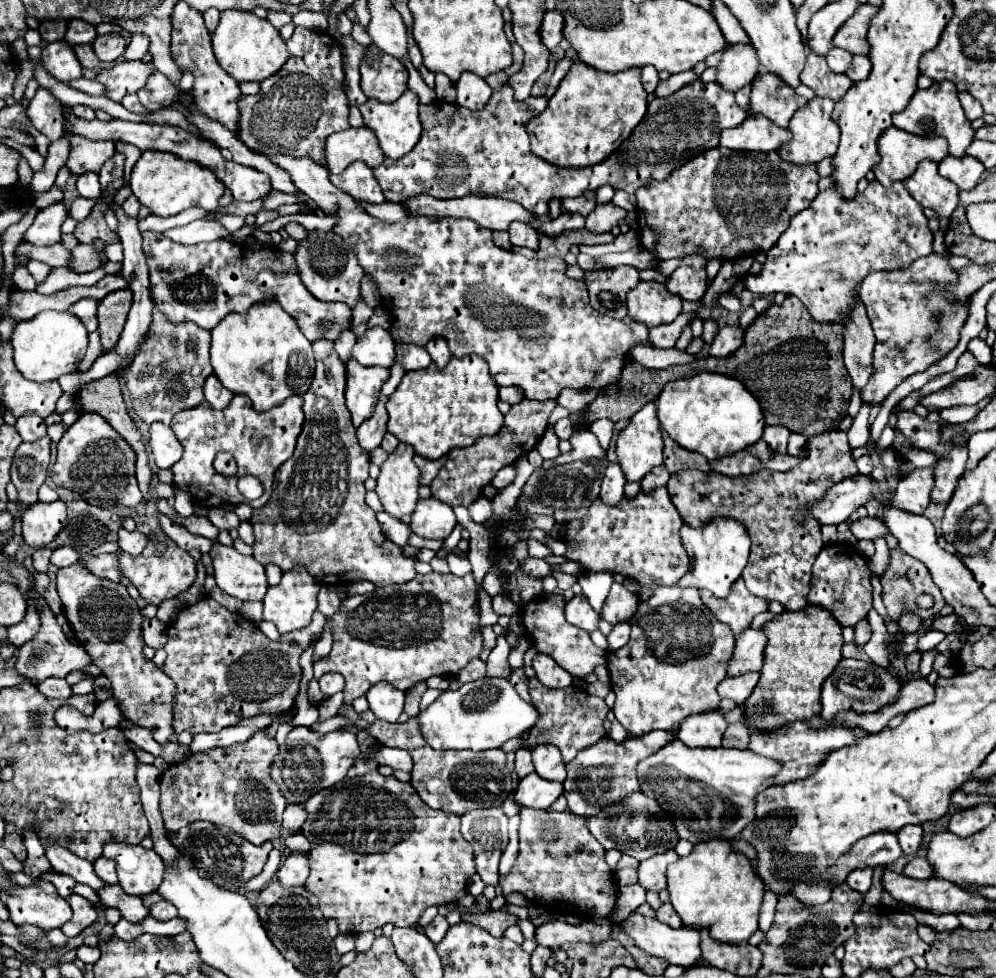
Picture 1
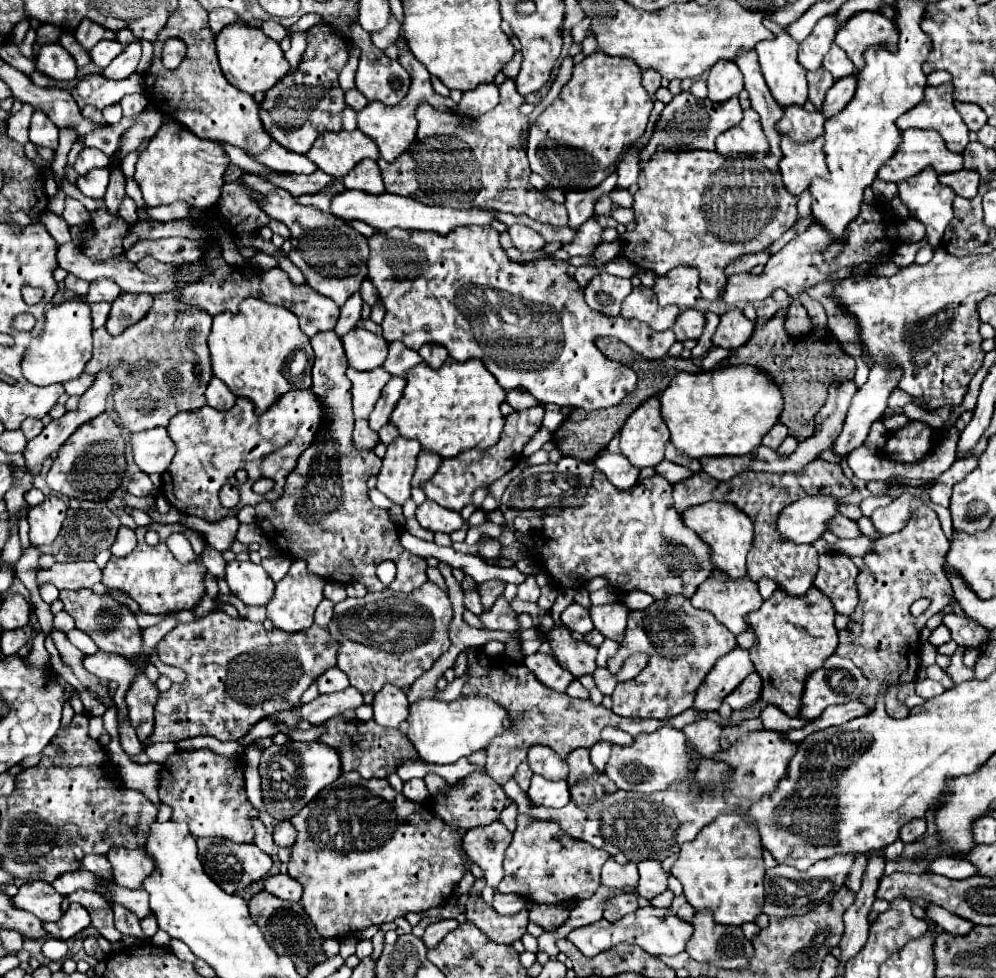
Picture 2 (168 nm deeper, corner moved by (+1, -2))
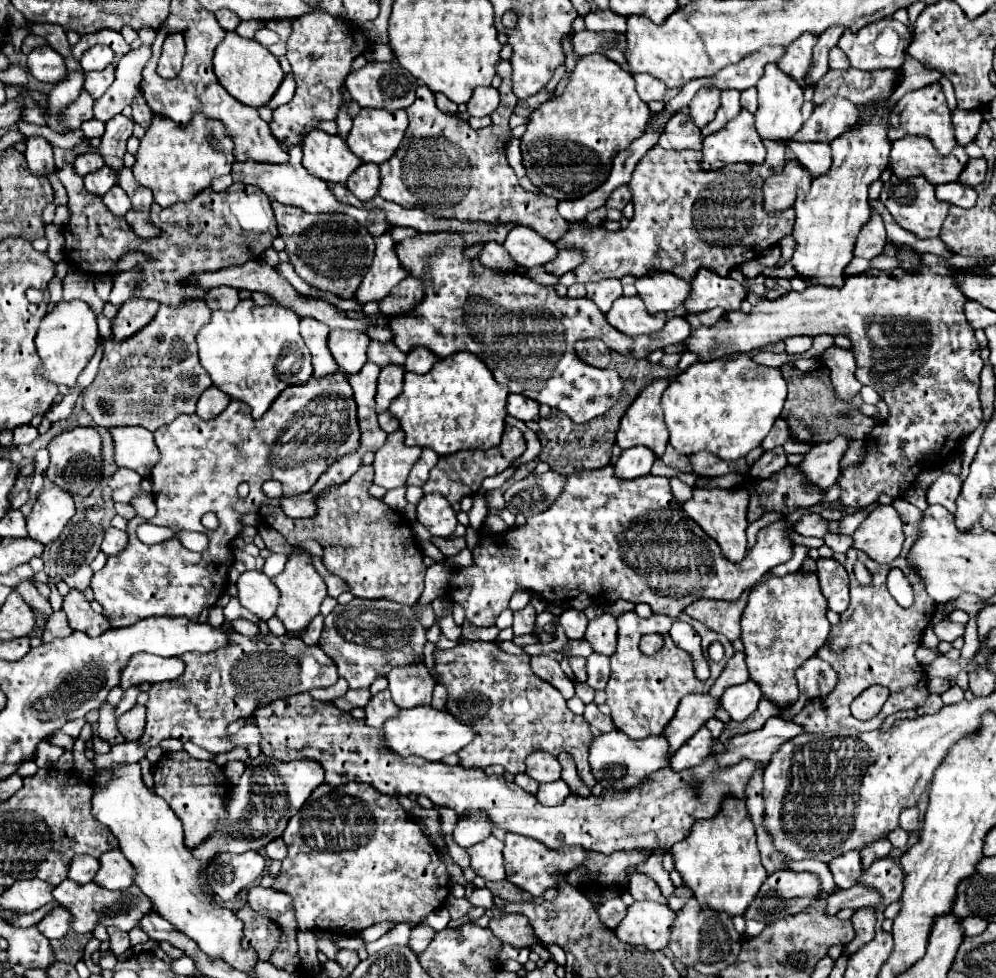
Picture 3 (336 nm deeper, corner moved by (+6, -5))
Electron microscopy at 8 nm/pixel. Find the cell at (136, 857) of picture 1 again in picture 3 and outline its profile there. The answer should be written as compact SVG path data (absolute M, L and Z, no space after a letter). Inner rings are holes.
M112 849L100 857L100 869L94 883L104 889L126 889L134 883L134 867L120 849Z

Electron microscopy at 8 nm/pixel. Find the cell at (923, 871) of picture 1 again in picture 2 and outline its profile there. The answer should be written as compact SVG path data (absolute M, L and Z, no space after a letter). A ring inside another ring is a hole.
M937 856L927 864L927 870L931 874L941 874L947 878L969 878L975 874L975 866L961 858L949 858L949 856Z

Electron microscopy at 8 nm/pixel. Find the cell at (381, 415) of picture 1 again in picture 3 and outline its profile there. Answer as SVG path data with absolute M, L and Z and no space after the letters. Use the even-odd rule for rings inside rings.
M382 367L378 377L378 393L376 393L376 411L382 413L388 409L392 399L396 399L402 393L404 383L404 367Z

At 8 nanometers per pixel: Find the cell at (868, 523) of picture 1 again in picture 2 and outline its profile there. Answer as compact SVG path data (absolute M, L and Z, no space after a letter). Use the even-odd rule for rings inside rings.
M837 514L837 516L831 520L829 530L835 532L839 538L859 538L859 536L861 536L859 526L857 526L853 520L849 520L849 518L841 516L841 514Z

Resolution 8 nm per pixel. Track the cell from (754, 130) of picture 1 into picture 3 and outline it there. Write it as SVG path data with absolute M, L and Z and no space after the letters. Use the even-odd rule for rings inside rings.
M742 109L726 127L704 139L700 167L722 169L722 163L764 163L764 157L766 149L756 133L754 115Z

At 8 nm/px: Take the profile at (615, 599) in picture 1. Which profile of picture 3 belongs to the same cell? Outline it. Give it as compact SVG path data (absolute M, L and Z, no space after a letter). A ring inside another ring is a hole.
M604 613L588 623L584 639L592 645L592 651L612 657L616 649L616 617Z

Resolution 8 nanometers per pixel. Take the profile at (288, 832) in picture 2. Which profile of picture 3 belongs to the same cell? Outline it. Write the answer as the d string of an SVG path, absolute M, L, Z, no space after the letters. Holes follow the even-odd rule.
M278 837L278 839L274 839L274 841L270 841L266 847L264 847L264 851L266 851L266 857L268 859L284 859L286 857L286 845L284 845L284 841Z

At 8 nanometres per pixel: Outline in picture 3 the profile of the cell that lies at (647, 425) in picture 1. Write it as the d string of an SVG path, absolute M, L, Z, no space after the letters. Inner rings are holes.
M656 379L650 387L644 387L642 395L638 395L638 399L628 407L616 435L616 443L622 449L644 445L658 457L664 453L668 445L668 429L662 419L660 397L668 383L670 379Z

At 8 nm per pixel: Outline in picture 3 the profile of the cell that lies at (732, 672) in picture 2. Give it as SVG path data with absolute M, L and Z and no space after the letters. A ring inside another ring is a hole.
M686 695L680 701L674 719L666 725L666 731L662 731L670 743L670 755L674 755L674 751L686 743L686 739L690 739L706 723L706 719L714 717L716 707L718 699L712 695Z

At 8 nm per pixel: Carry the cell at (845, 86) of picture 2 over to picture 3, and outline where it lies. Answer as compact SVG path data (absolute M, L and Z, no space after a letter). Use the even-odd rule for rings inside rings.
M834 97L816 107L812 117L792 139L802 143L830 143L830 139L838 139L838 135L846 133L846 127L854 127L854 123L858 123L858 107L848 99Z

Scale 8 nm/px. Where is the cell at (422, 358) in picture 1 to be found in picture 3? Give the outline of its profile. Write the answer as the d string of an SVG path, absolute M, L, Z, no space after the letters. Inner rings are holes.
M372 341L368 347L368 359L380 367L386 367L390 363L394 365L404 365L406 361L406 353L398 351L398 347L394 347L394 343L378 343Z

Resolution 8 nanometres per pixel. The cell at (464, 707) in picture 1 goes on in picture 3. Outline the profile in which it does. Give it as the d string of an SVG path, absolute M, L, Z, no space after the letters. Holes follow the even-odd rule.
M412 707L412 709L400 709L398 715L390 717L384 723L384 739L382 747L394 751L396 755L408 757L416 755L426 761L440 761L442 757L450 753L458 753L462 747L466 747L474 737L474 729L470 725L458 723L448 711L436 711L434 707Z

